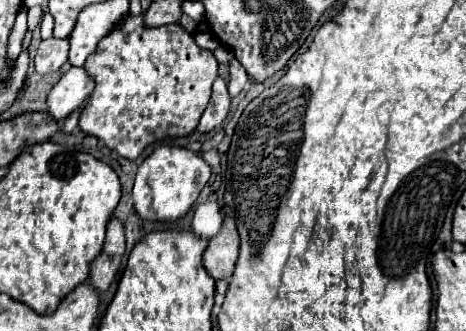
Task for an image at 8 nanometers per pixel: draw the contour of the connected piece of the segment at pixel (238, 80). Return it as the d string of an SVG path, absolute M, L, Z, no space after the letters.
M237 59L229 61L229 75L231 75L231 79L229 79L229 95L235 97L249 83L249 75L245 73L245 69L241 67L241 63Z

